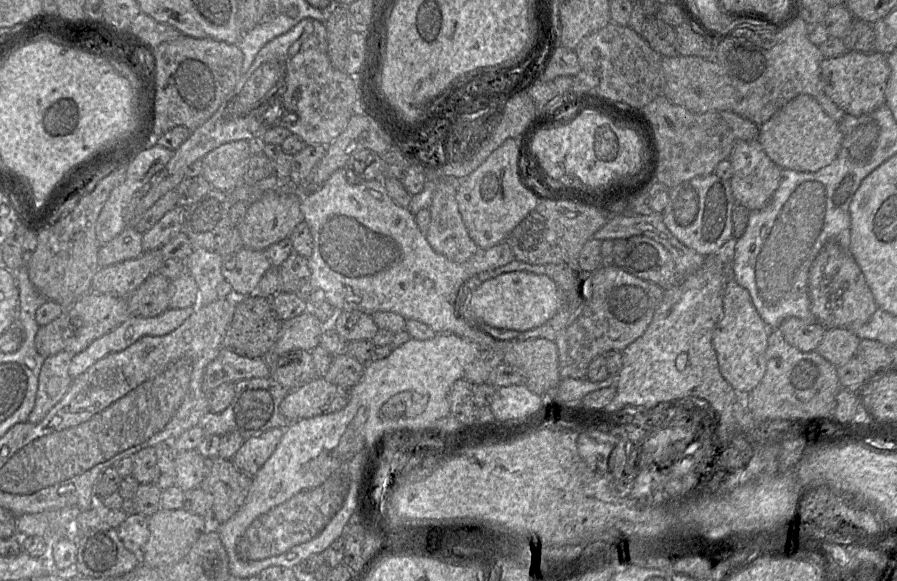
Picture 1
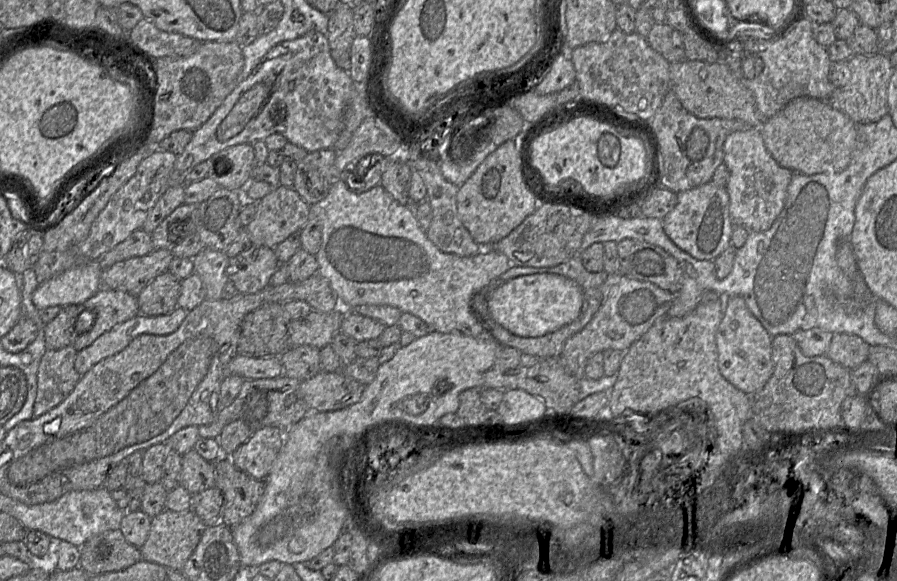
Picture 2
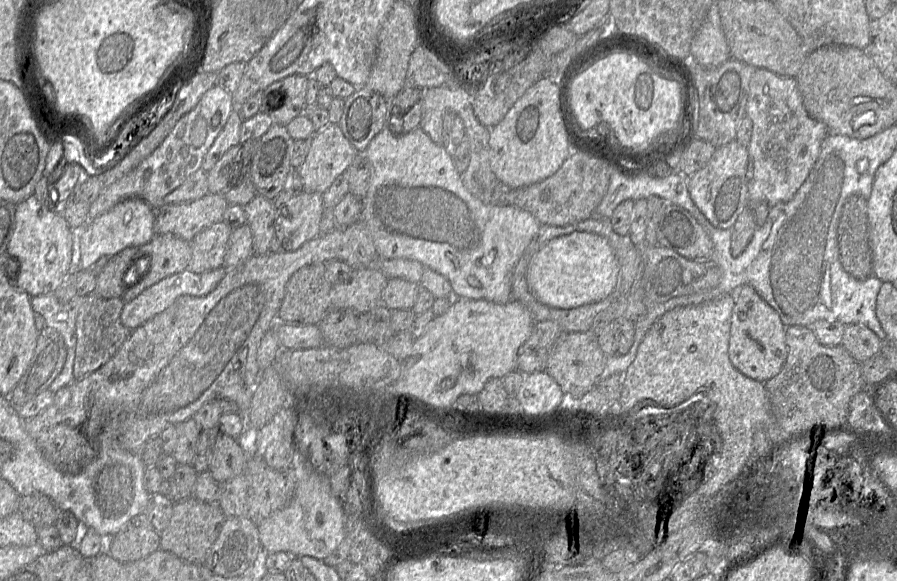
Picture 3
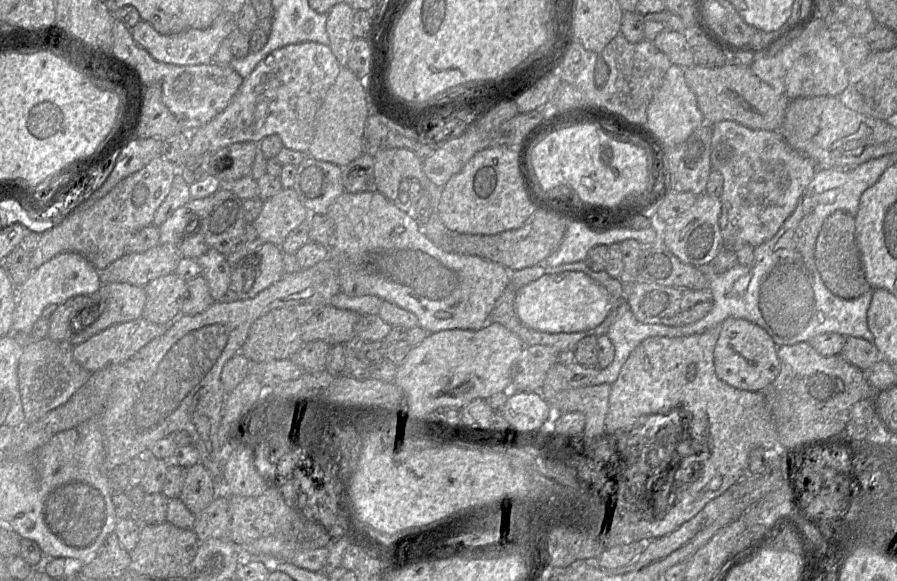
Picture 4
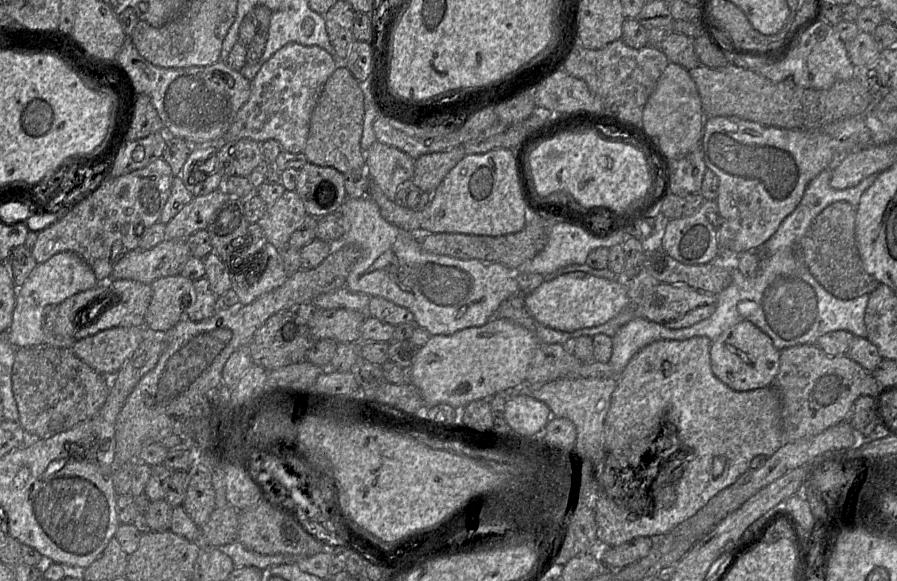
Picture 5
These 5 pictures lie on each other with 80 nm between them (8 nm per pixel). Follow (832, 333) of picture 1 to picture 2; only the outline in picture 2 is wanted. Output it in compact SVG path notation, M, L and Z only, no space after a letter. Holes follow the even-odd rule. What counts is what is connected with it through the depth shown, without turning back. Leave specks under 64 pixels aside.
M834 334L826 355L836 363L852 370L868 359L870 345L854 334Z

